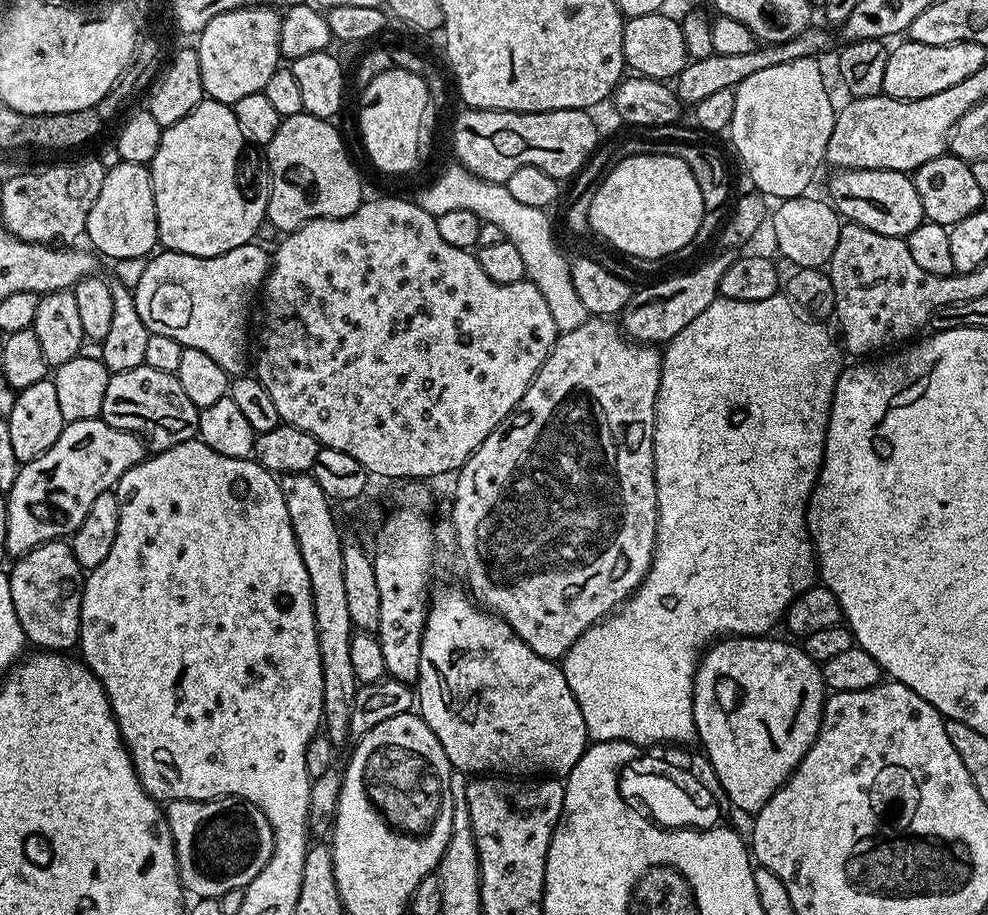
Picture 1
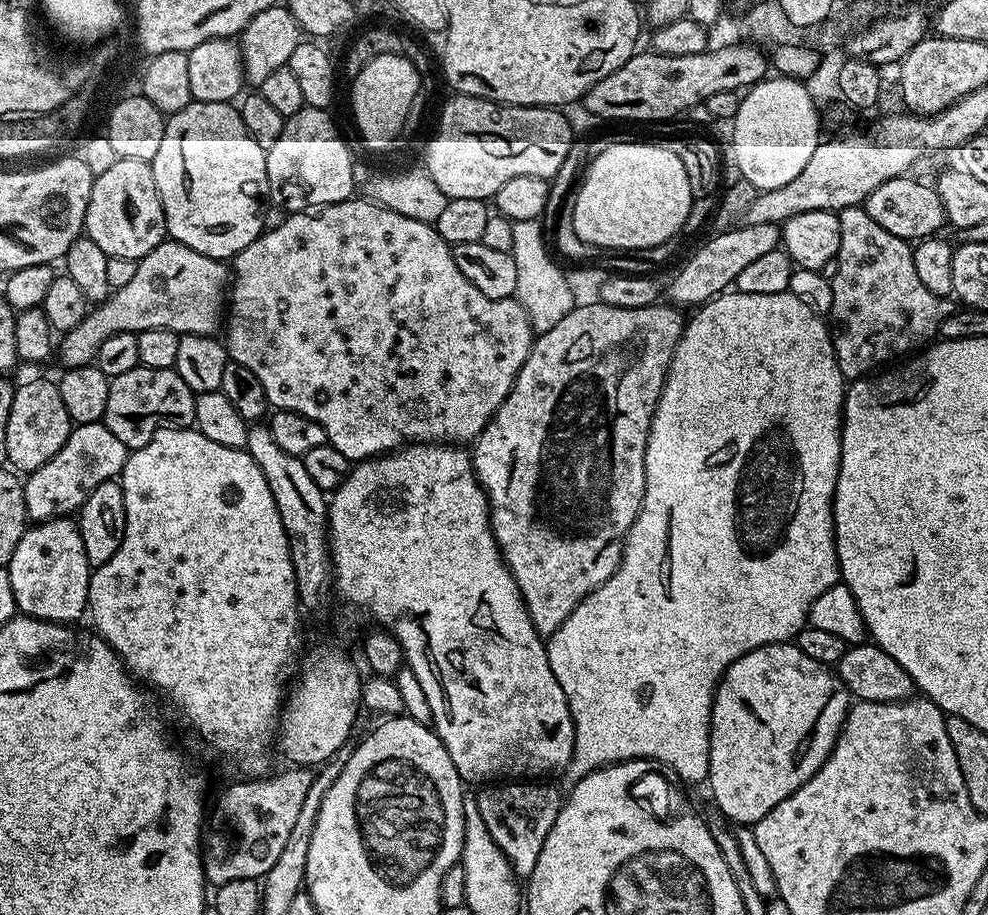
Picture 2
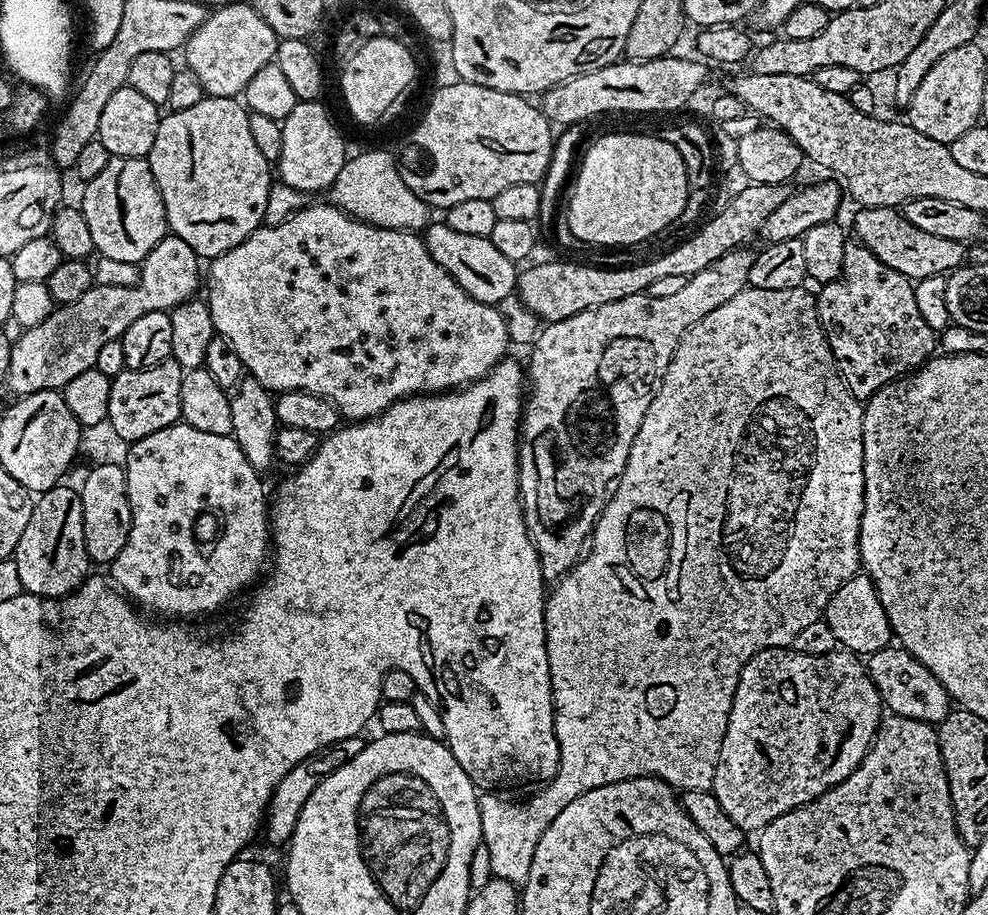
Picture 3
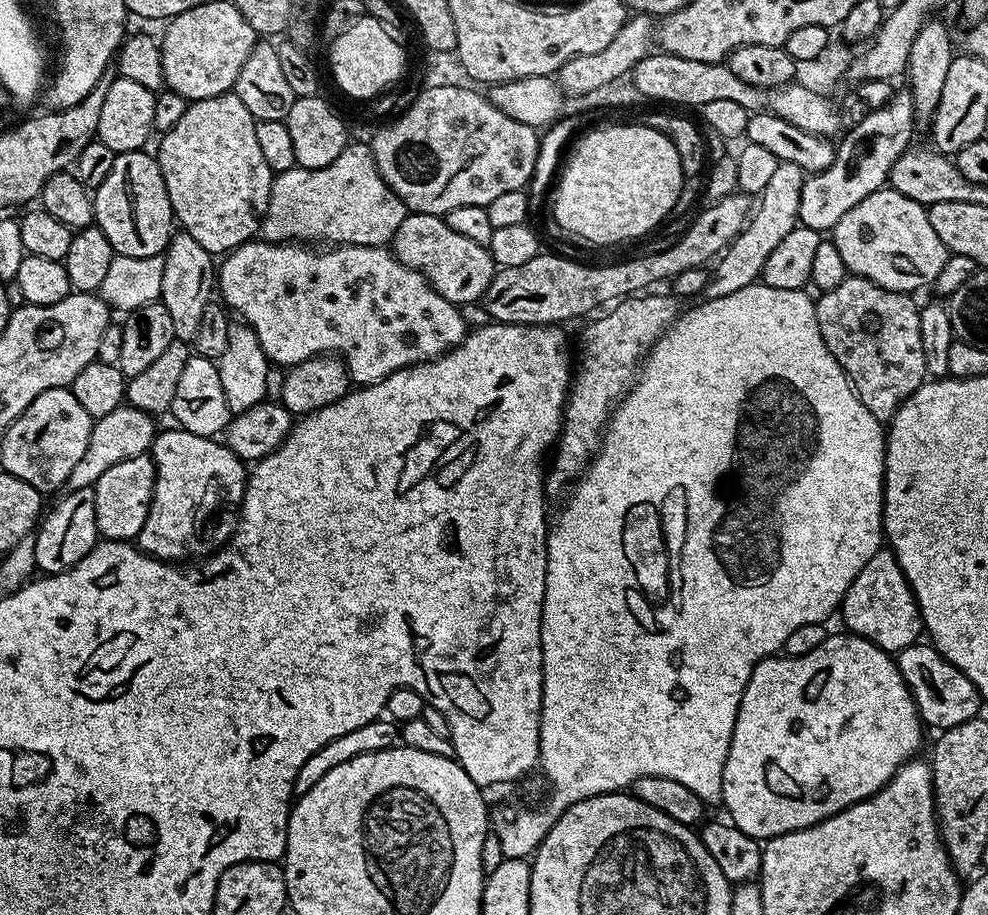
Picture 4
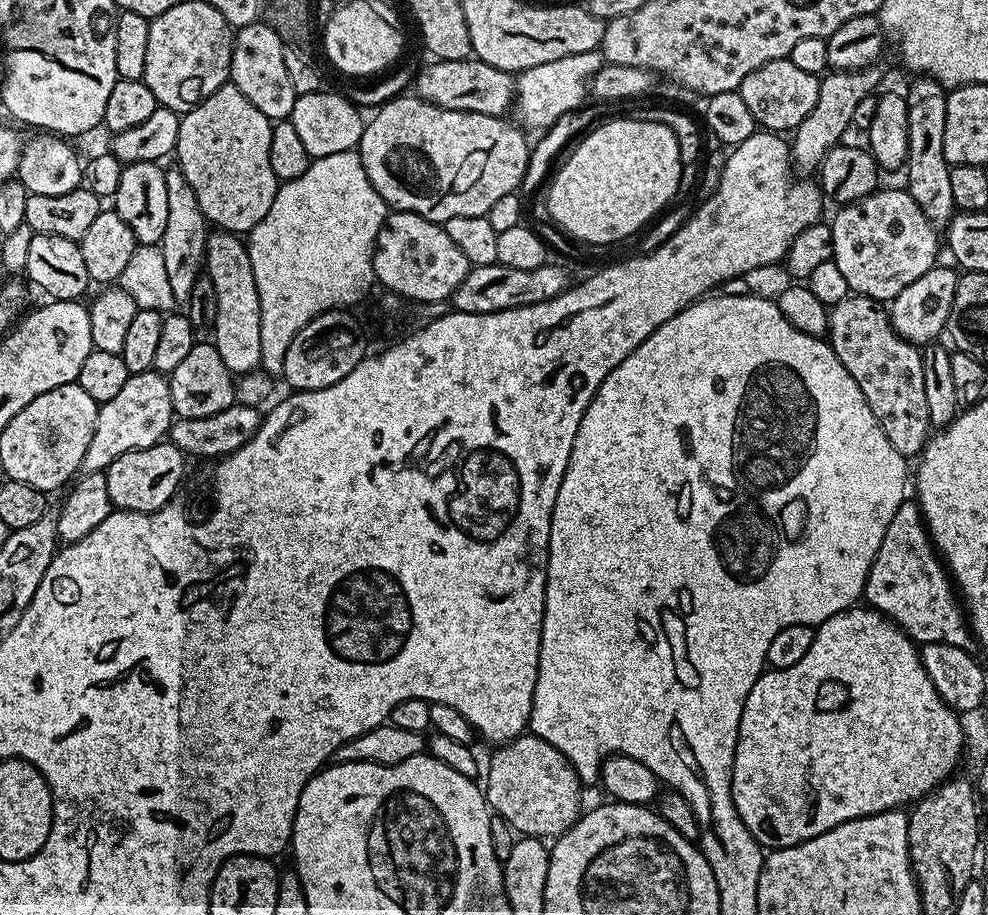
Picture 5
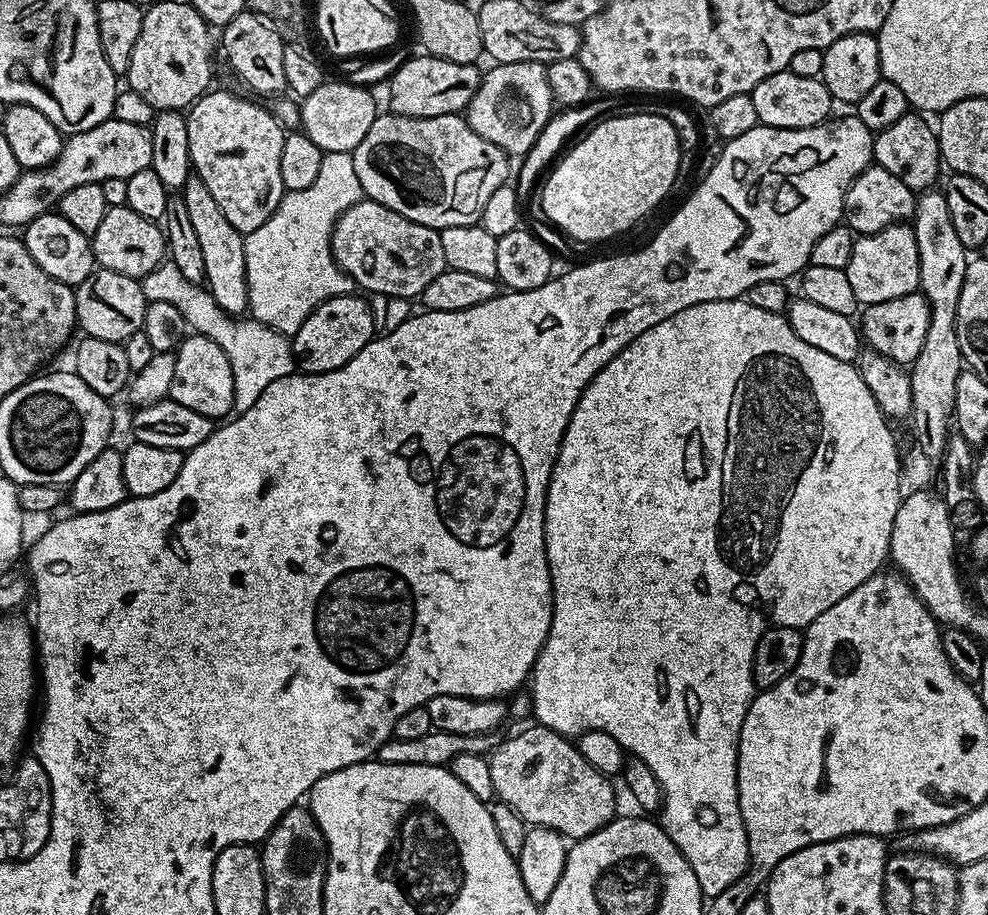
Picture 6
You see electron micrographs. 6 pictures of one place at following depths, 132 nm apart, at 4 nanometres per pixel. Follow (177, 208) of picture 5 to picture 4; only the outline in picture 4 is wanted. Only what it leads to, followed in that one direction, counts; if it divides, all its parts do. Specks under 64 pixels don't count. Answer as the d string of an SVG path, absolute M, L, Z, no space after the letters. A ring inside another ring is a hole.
M177 231L169 240L163 253L164 269L162 270L162 290L159 303L170 310L170 319L174 321L176 339L190 342L194 334L198 334L198 326L202 323L202 314L206 306L213 303L214 285L218 280L218 268L214 263L213 253L207 252L190 234ZM213 260L213 264L212 264Z

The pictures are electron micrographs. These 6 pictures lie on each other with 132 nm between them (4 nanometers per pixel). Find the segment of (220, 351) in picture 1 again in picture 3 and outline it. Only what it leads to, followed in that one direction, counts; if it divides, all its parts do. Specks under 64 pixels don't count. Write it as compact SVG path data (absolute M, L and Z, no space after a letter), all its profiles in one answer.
M166 234L158 242L158 246L143 261L141 282L134 286L106 286L96 284L82 299L73 304L61 304L38 326L25 328L15 337L12 346L12 358L8 370L6 388L16 392L17 397L29 396L32 392L47 392L49 390L63 390L70 382L70 378L78 378L86 370L96 366L98 354L106 342L123 337L134 322L138 322L151 312L168 312L188 303L197 295L196 287L202 284L202 260L196 251L185 240L174 234Z

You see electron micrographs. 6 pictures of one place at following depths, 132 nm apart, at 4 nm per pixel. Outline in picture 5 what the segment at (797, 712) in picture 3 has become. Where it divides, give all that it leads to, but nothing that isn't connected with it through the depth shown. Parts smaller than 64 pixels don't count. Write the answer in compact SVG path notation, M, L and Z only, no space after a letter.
M853 606L846 612L839 612L834 614L831 618L824 621L823 624L816 628L816 637L810 646L810 650L806 650L806 654L802 654L802 662L794 662L794 666L789 668L774 668L761 672L758 682L754 682L754 686L750 690L750 694L744 703L742 710L742 722L740 723L740 733L738 734L738 742L736 743L736 753L734 754L734 762L732 763L732 801L738 810L738 814L742 818L742 822L746 826L746 830L750 830L750 834L760 844L761 848L765 850L775 850L778 848L789 848L795 844L806 842L810 838L814 838L818 834L822 834L826 830L830 830L839 824L845 824L851 820L857 820L863 816L873 816L879 812L891 812L893 810L903 809L905 806L915 805L917 802L924 799L925 796L936 791L941 784L945 783L953 775L952 772L956 768L956 763L960 760L960 755L966 751L965 736L963 726L961 724L961 717L946 703L940 691L937 690L935 682L928 676L928 669L924 666L921 649L918 647L915 640L896 623L895 620L889 620L883 612L871 607Z

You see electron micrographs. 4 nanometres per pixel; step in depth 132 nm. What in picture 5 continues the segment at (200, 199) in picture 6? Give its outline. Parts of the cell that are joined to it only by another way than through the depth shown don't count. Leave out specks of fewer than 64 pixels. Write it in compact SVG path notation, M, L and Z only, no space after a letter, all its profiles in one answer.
M209 231L204 247L206 279L214 282L214 298L218 298L216 322L211 339L229 372L247 374L260 368L262 354L262 318L258 286L254 282L254 266L250 266L247 243L237 233Z

